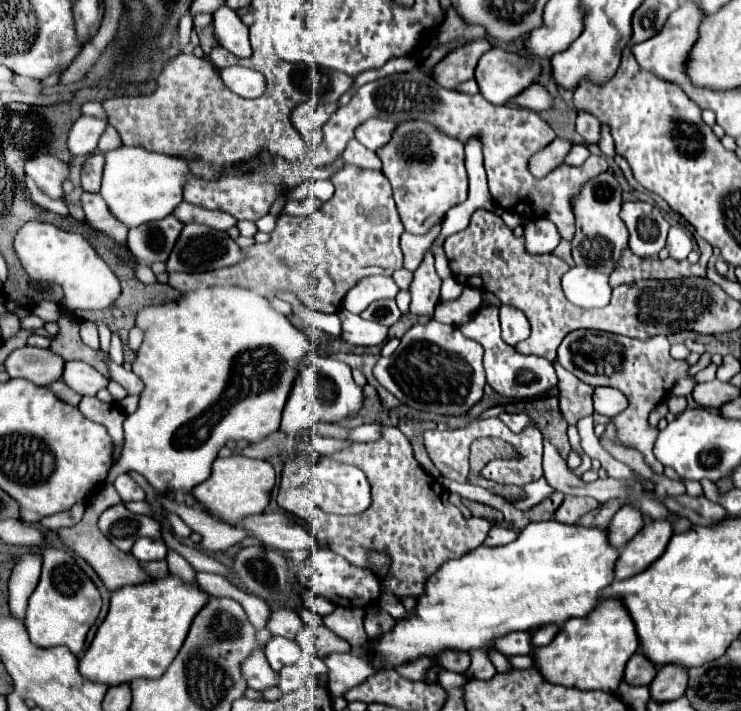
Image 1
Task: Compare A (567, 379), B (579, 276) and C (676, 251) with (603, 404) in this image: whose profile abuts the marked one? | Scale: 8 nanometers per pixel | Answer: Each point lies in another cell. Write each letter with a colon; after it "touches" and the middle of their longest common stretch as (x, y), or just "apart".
A: touches (592, 400)
B: apart
C: apart

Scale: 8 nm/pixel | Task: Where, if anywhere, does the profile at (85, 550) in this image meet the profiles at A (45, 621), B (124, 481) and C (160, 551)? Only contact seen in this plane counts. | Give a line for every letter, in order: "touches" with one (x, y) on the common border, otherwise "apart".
A: touches (70, 551)
B: touches (117, 492)
C: touches (134, 556)

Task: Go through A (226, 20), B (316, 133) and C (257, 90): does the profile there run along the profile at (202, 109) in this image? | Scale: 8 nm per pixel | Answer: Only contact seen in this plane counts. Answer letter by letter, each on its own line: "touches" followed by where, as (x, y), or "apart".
A: touches (236, 55)
B: touches (296, 128)
C: touches (243, 67)

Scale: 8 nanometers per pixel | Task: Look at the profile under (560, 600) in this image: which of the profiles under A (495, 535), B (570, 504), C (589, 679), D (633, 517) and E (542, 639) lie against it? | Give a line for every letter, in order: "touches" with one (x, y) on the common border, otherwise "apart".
A: touches (502, 545)
B: touches (564, 522)
C: touches (580, 616)
D: touches (610, 542)
E: touches (547, 624)

